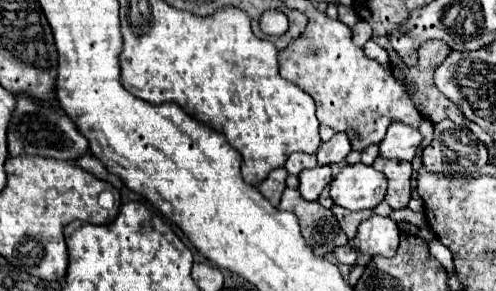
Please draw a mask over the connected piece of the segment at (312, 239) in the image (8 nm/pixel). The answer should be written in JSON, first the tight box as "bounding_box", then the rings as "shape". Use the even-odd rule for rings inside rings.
{"bounding_box":[278,189,348,257],"shape":[[[286,189],[278,209],[290,211],[298,217],[302,235],[306,243],[312,247],[314,255],[324,257],[326,253],[332,253],[336,247],[348,243],[348,237],[340,229],[334,213],[322,207],[318,201],[302,199],[298,189]]]}

